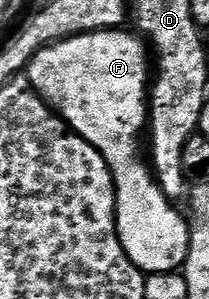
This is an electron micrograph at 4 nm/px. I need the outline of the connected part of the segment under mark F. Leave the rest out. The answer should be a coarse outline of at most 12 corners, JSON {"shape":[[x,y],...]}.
{"shape":[[126,29],[49,43],[31,88],[106,159],[146,275],[192,227],[138,156],[152,59]]}

